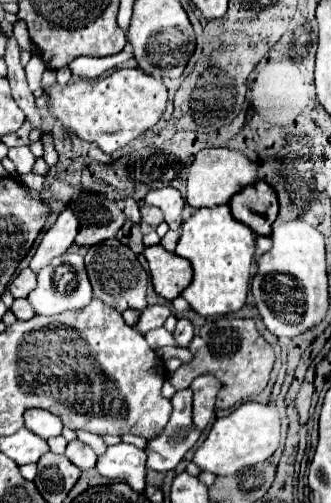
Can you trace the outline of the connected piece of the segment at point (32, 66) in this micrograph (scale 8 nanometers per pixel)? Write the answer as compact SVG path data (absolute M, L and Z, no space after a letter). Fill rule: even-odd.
M33 54L33 56L31 56L29 64L25 66L25 72L27 72L29 88L31 88L31 90L41 88L41 74L45 72L45 64L43 64L43 60L41 60L37 54Z

